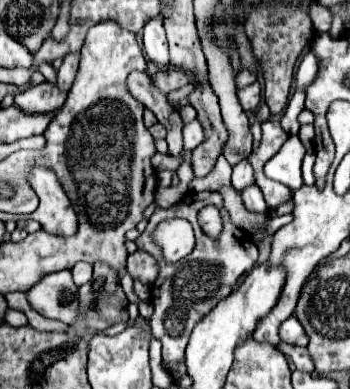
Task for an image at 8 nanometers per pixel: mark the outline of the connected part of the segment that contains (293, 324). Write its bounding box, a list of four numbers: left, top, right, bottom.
[280,315,308,347]

